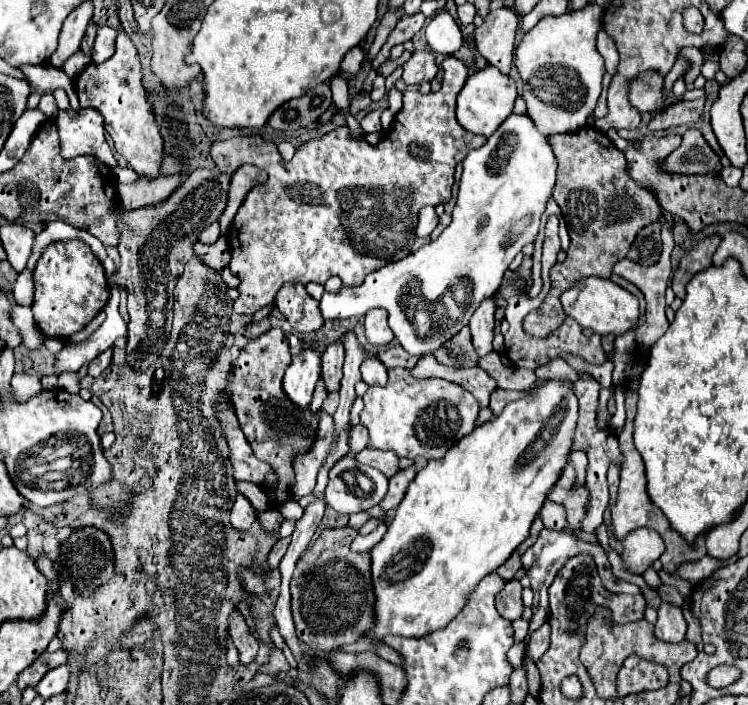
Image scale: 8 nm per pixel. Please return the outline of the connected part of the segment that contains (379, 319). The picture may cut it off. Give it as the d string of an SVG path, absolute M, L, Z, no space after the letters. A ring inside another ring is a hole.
M375 308L365 314L365 336L375 346L387 346L395 338L393 330L389 328L387 316L389 314L385 308Z

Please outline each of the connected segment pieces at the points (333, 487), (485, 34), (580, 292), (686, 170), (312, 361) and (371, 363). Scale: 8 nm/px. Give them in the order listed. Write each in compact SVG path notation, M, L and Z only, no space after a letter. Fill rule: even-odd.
M347 454L339 462L335 462L335 466L329 470L329 484L325 488L323 500L327 506L337 510L339 514L353 514L353 512L361 512L361 510L367 510L367 508L379 504L381 498L385 496L385 492L387 492L387 478L379 470L357 462L353 458L353 454ZM351 468L359 468L363 474L367 474L373 480L373 492L369 496L359 498L353 492L349 492L341 474Z
M503 6L491 12L485 22L475 30L477 50L491 66L497 66L503 74L509 74L513 62L515 34L519 16L511 6Z
M585 278L581 282L577 282L575 288L569 288L567 292L561 294L561 304L567 316L571 316L573 320L577 320L583 328L591 328L595 334L601 336L623 336L629 330L633 330L639 322L639 302L637 298L623 290L621 286L617 286L611 280L603 280L603 278Z
M687 130L681 146L663 160L669 174L719 174L721 158L713 152L699 130Z
M301 348L295 356L291 366L285 372L283 378L283 390L285 394L297 404L297 406L309 406L313 388L321 376L321 352L315 348Z
M367 358L361 364L361 376L369 386L385 386L389 382L387 368L379 358Z

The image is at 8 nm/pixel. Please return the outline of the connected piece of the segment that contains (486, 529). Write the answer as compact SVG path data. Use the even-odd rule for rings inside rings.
M549 380L545 386L541 386L541 390L535 390L535 394L531 394L531 398L523 398L519 402L507 404L503 414L495 416L487 424L475 428L471 434L461 438L451 450L447 450L443 460L429 460L429 464L417 472L415 480L409 484L409 488L405 492L405 498L401 500L401 504L395 510L395 516L387 528L387 534L369 552L371 554L373 592L375 592L375 608L373 608L375 626L369 632L365 632L365 636L373 636L377 642L381 642L389 634L393 634L393 636L425 636L425 634L431 634L431 632L447 626L463 610L463 606L467 604L467 598L477 588L481 578L485 578L487 574L495 572L501 564L505 564L507 558L513 554L513 550L527 538L531 522L535 520L537 512L541 510L541 506L547 498L547 490L551 490L553 482L559 478L563 466L567 464L569 448L571 448L571 434L575 430L575 418L577 418L577 398L575 398L575 394L571 394L571 386L567 386L567 382Z

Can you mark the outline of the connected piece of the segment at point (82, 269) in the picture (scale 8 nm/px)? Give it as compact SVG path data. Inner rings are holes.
M77 238L51 242L37 260L33 282L35 300L31 310L37 328L45 338L73 336L75 332L83 330L109 300L109 282L105 278L101 262L95 258L89 244Z

